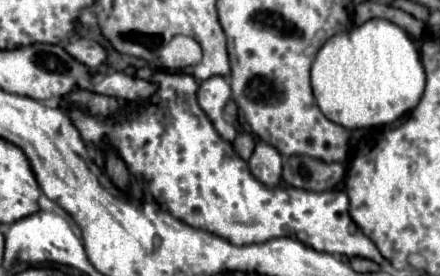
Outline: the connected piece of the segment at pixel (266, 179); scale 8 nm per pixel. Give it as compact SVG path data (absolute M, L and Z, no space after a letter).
M258 142L256 150L250 158L250 170L256 180L260 180L268 188L276 188L282 178L282 156L274 146L266 142Z

